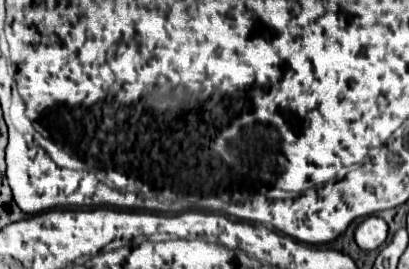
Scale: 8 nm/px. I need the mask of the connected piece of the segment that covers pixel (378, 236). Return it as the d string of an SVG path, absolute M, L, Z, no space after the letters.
M370 216L356 228L354 240L362 250L370 252L382 246L386 242L386 236L388 236L388 224L378 216Z

